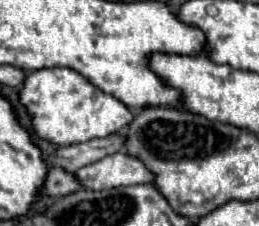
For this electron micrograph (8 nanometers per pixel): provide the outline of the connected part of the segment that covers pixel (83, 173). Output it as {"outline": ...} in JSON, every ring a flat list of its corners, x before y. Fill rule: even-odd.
{"outline":[[126,150,110,154,86,168,80,168,76,172,76,178,82,182,86,190,148,184,156,180,156,176,146,168,146,164,140,158,130,156]]}

